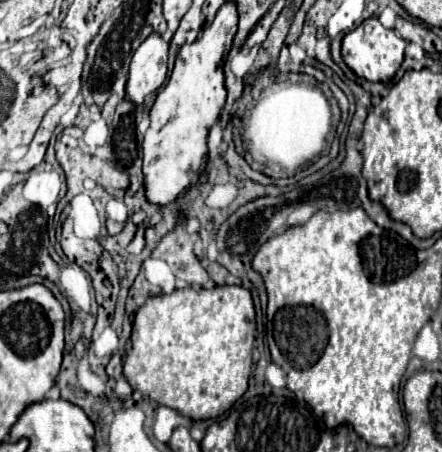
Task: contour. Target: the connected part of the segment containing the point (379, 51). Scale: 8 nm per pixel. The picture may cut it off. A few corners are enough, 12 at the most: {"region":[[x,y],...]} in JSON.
{"region":[[376,16],[342,40],[346,66],[388,84],[406,42]]}

